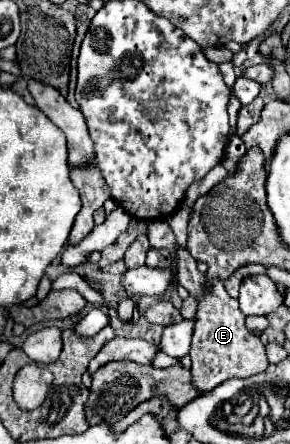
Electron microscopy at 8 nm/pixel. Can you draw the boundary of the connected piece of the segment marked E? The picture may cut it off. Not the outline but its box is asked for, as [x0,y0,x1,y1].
[176,247,268,391]

